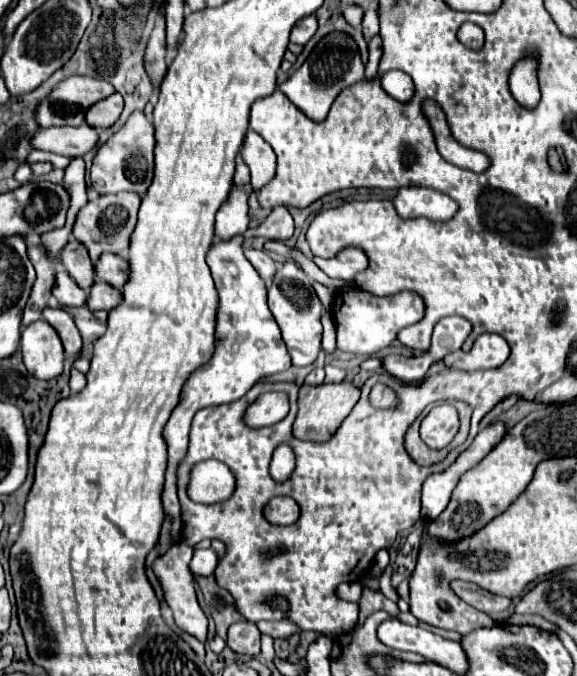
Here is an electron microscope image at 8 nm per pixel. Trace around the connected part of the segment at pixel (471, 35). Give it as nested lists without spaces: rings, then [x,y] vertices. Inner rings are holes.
[[[466,22],[458,30],[458,40],[472,50],[480,50],[484,46],[484,30],[478,24]]]

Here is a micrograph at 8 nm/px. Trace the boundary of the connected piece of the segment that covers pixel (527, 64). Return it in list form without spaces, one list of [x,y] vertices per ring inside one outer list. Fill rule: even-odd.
[[[524,58],[520,60],[512,74],[509,76],[509,88],[512,90],[512,96],[522,104],[522,106],[536,106],[540,100],[540,88],[538,88],[538,78],[536,78],[536,68],[534,60]]]

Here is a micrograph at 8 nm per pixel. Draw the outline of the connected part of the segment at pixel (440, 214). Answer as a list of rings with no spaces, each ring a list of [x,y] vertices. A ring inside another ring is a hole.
[[[400,188],[394,206],[402,218],[420,216],[434,222],[448,222],[458,212],[456,202],[432,188]]]

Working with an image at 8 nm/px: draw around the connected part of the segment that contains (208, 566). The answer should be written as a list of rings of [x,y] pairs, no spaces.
[[[214,548],[196,550],[190,566],[192,566],[192,572],[196,576],[210,576],[210,574],[214,574],[214,570],[218,566],[218,556],[216,556]]]

